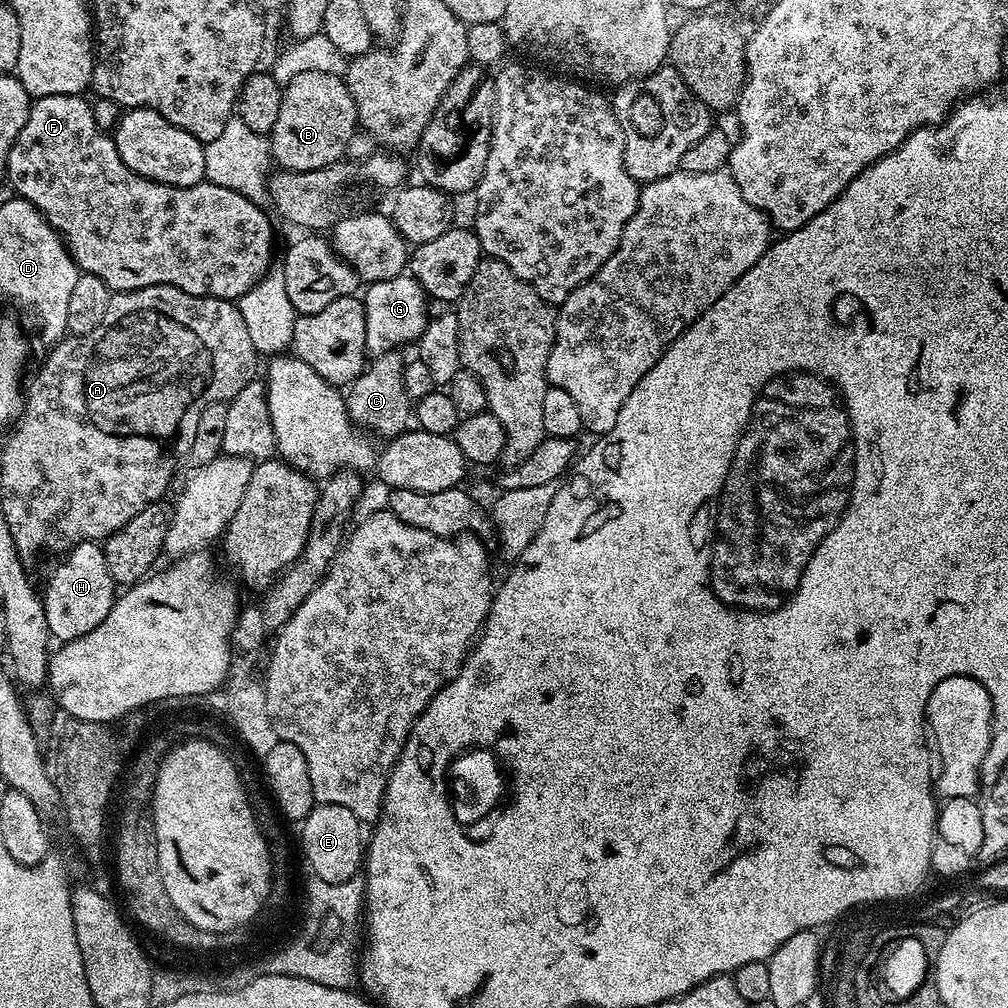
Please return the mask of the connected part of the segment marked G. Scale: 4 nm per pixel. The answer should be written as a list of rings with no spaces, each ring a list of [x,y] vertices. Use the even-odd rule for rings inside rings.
[[[405,274],[392,278],[390,282],[367,285],[368,293],[362,296],[366,314],[366,346],[368,356],[375,358],[387,352],[403,349],[403,344],[419,341],[430,321],[429,301],[420,290],[420,285]],[[428,303],[428,304],[427,304]]]

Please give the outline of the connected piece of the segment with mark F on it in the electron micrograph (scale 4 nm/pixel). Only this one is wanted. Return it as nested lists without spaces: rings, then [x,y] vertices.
[[[83,95],[78,96],[41,96],[31,101],[26,118],[26,126],[22,126],[22,134],[10,146],[10,158],[8,159],[7,183],[12,183],[12,188],[19,199],[33,204],[50,222],[55,232],[59,232],[60,239],[68,245],[68,252],[72,255],[72,261],[80,269],[81,273],[89,276],[97,276],[108,287],[108,291],[137,292],[139,288],[150,286],[170,286],[182,290],[191,296],[213,296],[219,300],[239,301],[260,280],[268,275],[272,264],[272,224],[259,212],[257,205],[251,200],[245,200],[232,190],[216,187],[207,182],[201,182],[189,188],[172,188],[169,184],[159,184],[153,180],[145,180],[143,176],[130,171],[122,162],[122,158],[116,149],[115,139],[108,136],[96,125],[96,116],[92,113],[90,105],[84,101]]]

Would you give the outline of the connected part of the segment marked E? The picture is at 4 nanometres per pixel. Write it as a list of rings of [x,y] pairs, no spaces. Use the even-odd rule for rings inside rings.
[[[316,804],[304,821],[301,821],[302,850],[319,880],[337,884],[353,880],[361,871],[364,857],[364,837],[362,838],[362,822],[344,806],[333,804]]]

